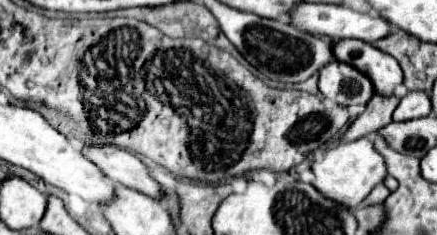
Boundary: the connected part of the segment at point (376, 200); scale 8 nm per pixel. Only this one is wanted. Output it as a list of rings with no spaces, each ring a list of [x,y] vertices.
[[[382,183],[377,185],[363,201],[363,207],[380,204],[391,194],[390,190]]]

